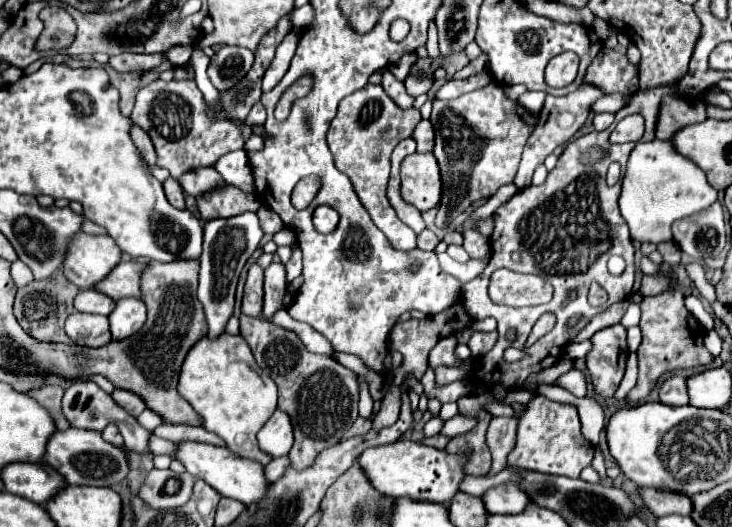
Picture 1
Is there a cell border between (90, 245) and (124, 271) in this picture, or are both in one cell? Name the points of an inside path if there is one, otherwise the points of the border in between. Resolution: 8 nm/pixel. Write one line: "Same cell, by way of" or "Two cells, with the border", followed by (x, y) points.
Two cells, with the border (93, 289), (94, 285), (102, 282), (107, 277), (107, 274), (123, 260)

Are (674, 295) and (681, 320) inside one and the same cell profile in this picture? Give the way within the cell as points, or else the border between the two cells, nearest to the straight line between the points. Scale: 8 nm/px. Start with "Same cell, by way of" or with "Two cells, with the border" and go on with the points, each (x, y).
Same cell, by way of (671, 309)

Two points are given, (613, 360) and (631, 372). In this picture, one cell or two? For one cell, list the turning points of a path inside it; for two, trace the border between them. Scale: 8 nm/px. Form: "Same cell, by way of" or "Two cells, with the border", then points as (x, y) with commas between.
Two cells, with the border (614, 399), (614, 394), (619, 388), (619, 385), (623, 380), (625, 374), (628, 351)

